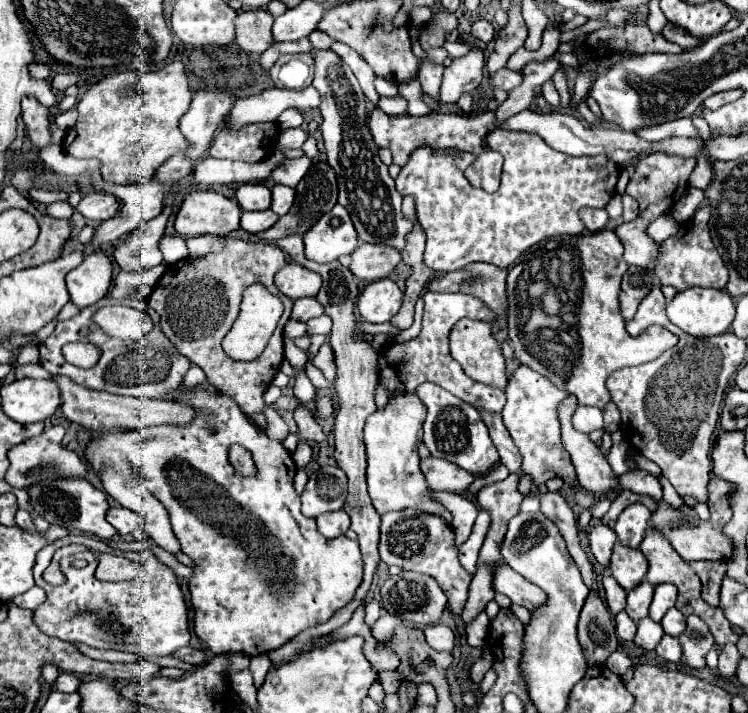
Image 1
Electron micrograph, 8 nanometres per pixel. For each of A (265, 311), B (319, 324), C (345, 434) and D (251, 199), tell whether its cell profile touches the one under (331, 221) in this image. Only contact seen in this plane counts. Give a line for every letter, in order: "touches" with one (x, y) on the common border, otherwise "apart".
A: apart
B: apart
C: touches (312, 259)
D: apart

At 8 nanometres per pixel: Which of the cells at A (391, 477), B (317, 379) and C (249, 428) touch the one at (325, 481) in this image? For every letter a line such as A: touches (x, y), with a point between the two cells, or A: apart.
A: apart
B: apart
C: touches (301, 510)

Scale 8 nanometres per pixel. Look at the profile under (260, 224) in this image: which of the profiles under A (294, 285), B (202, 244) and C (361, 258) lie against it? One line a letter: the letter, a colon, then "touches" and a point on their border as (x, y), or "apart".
A: apart
B: apart
C: apart

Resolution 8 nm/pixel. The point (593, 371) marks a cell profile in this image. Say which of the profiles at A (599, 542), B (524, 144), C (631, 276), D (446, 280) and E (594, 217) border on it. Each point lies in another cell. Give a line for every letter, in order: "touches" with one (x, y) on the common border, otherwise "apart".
A: apart
B: touches (566, 235)
C: touches (619, 294)
D: touches (506, 294)
E: touches (595, 232)

